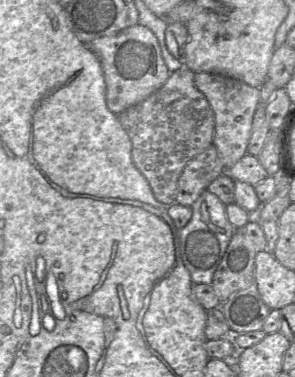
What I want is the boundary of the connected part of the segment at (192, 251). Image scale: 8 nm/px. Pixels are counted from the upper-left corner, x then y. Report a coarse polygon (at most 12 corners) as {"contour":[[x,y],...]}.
{"contour":[[209,190],[179,230],[194,284],[211,284],[236,228]]}

